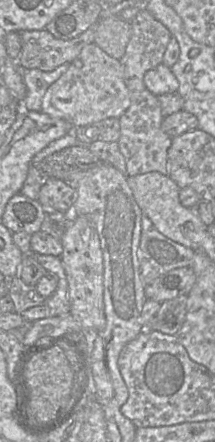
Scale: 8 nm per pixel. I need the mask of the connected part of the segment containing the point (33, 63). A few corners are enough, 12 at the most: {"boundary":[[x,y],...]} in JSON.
{"boundary":[[95,25],[70,40],[18,33],[20,67],[49,72],[94,42]]}

